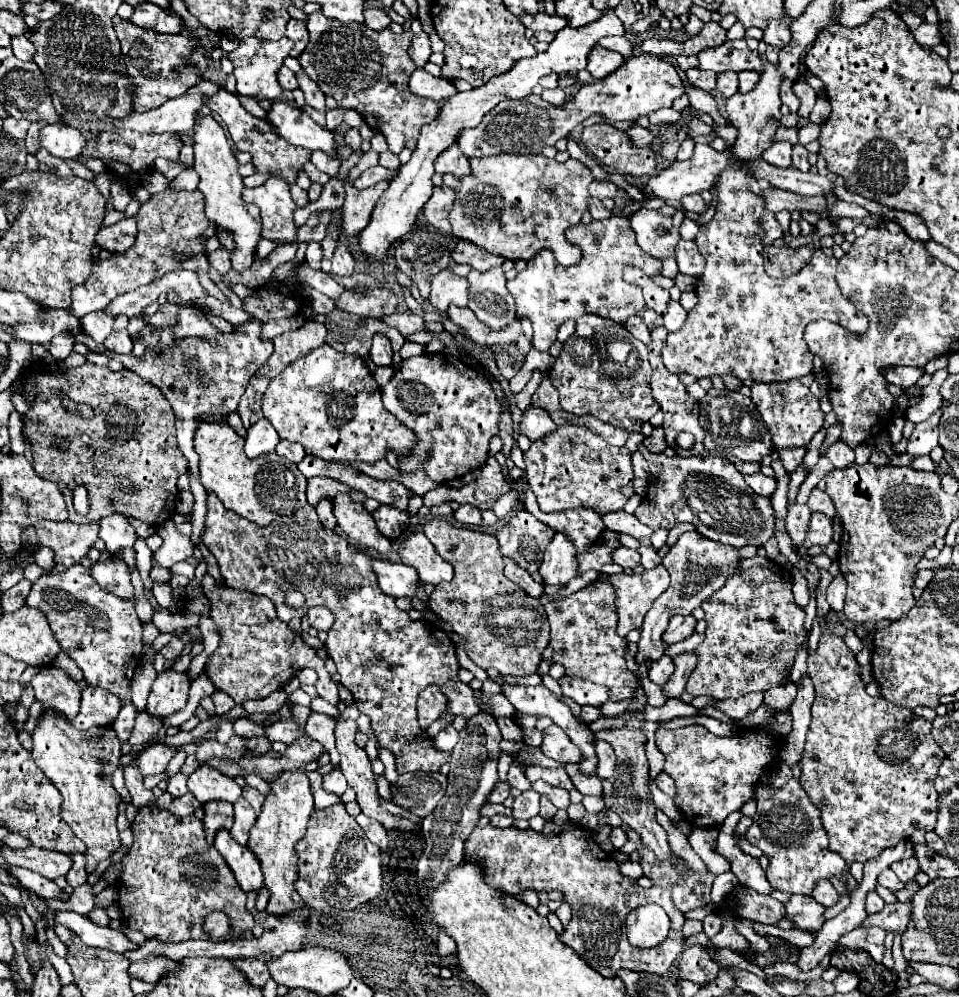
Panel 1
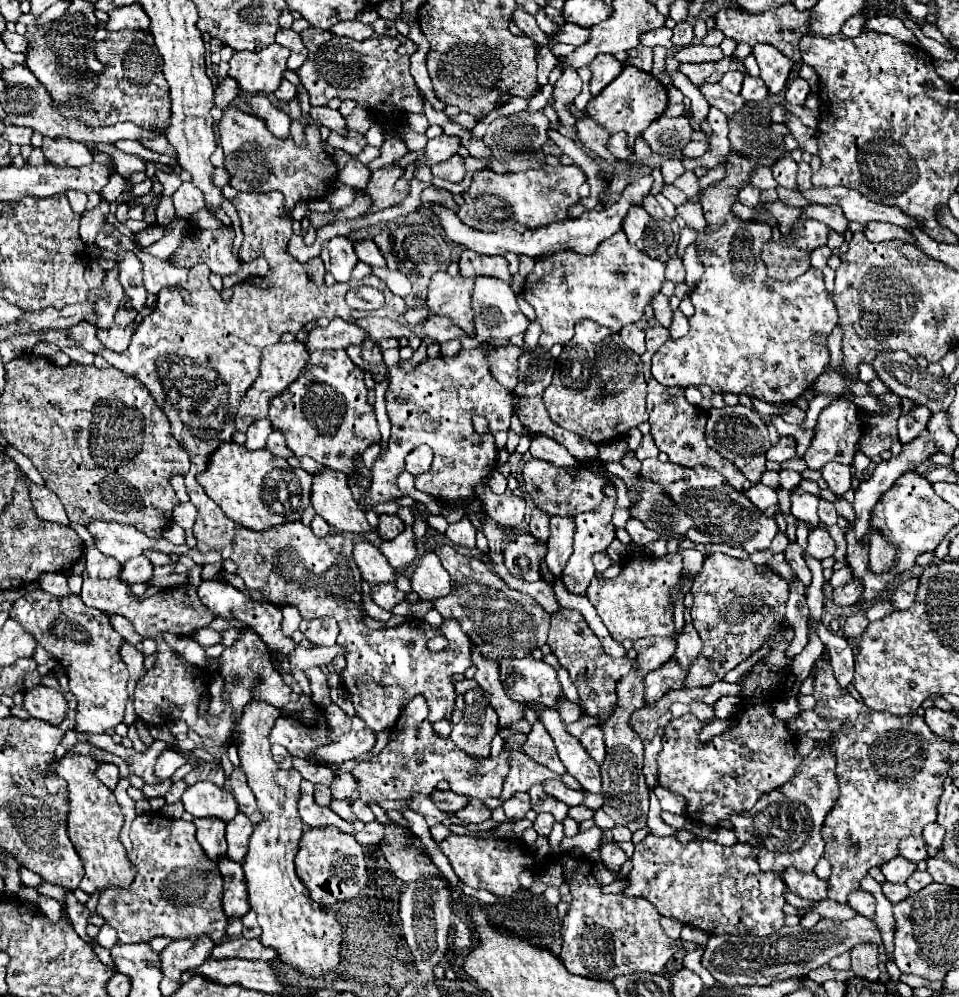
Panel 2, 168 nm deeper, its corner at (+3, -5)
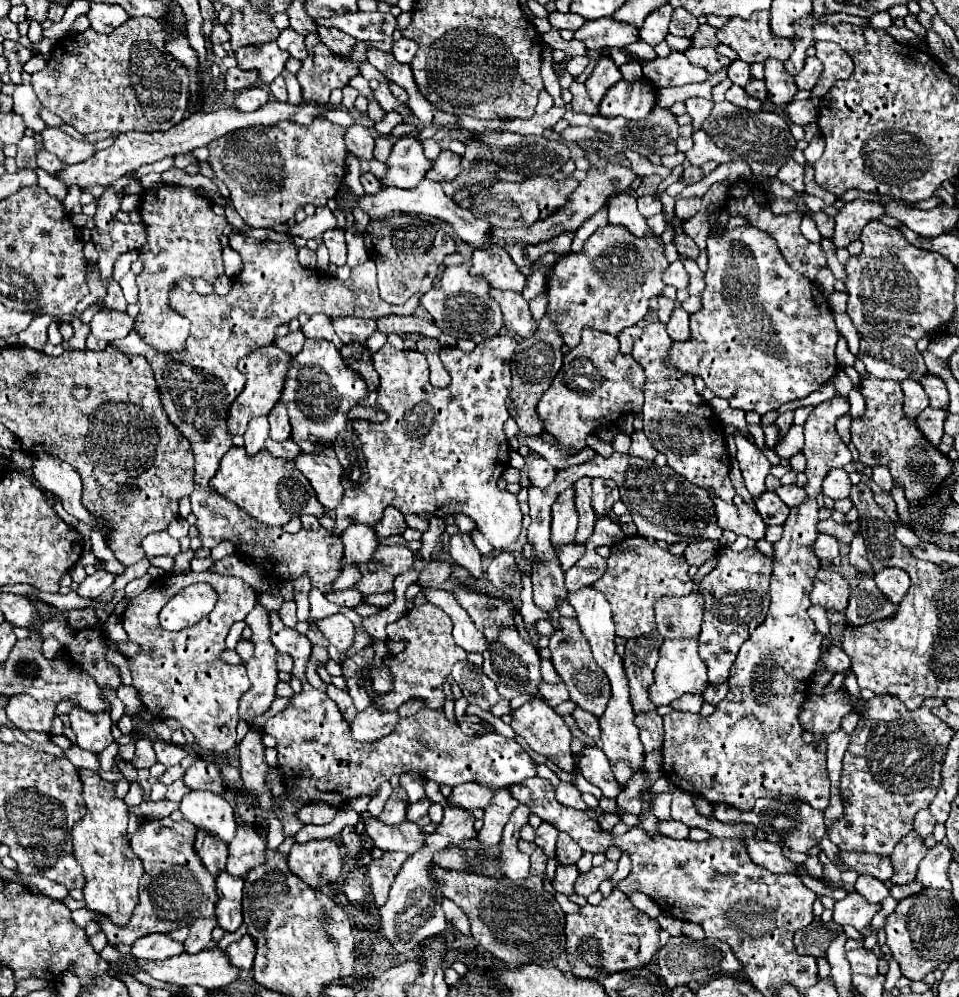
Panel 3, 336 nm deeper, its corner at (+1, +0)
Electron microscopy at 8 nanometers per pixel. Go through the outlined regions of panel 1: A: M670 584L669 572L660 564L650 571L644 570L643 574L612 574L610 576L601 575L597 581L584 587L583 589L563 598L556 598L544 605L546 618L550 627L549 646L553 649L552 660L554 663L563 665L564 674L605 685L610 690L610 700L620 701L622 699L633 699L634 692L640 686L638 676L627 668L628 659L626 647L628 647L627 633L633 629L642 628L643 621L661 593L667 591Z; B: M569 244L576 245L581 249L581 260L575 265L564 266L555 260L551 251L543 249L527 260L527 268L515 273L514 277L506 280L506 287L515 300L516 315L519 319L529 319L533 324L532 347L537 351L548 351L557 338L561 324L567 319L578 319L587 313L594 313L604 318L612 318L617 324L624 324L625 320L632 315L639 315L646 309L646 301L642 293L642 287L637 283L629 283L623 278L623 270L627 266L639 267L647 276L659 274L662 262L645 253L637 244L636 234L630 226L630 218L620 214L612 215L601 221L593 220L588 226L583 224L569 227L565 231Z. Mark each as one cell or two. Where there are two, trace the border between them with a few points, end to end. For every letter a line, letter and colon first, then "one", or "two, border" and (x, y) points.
A: two, border (608, 576), (615, 597), (616, 632), (624, 637)
B: one

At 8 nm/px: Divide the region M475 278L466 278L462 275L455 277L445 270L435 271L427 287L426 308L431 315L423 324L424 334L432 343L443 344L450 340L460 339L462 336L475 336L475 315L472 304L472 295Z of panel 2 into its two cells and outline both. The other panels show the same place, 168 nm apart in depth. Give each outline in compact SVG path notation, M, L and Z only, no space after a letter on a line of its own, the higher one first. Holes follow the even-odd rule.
M445 270L435 271L427 287L426 308L431 314L444 316L469 337L475 336L472 295L475 278L455 277Z
M431 314L423 324L424 334L432 343L443 344L450 340L460 339L462 336L467 336L458 326L444 317Z

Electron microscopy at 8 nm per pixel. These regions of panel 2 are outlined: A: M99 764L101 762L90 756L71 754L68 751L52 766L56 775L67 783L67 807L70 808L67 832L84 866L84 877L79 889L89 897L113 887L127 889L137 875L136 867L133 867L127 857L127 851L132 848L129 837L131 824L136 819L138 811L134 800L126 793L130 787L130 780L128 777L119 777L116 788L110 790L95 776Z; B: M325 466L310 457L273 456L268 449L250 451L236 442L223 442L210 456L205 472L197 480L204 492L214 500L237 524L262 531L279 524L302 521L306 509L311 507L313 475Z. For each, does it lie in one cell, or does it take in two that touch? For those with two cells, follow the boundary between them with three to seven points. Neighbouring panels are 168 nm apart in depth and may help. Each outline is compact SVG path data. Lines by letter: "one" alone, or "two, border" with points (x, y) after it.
A: two, border (113, 791), (124, 819), (118, 838), (126, 851)
B: two, border (284, 459), (291, 465), (301, 467), (313, 474)

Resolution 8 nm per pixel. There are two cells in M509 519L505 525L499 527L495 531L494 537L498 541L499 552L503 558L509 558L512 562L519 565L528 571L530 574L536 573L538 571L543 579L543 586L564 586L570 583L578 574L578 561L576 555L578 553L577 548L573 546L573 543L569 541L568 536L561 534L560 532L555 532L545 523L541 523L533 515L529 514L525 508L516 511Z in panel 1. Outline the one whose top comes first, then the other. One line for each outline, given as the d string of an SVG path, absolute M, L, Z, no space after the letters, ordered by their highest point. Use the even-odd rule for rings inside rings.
M525 508L516 512L512 519L495 531L494 537L503 558L511 559L533 574L538 571L545 548L553 539L555 531L529 514Z
M555 532L539 564L538 573L543 579L543 586L564 586L578 574L578 551L568 536Z

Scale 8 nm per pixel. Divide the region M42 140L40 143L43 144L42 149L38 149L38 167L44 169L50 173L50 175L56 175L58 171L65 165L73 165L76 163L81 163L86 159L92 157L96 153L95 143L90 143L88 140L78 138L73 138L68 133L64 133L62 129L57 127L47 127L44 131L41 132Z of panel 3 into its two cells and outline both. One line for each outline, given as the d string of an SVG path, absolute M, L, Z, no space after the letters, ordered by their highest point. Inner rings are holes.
M47 127L41 132L43 149L52 153L65 165L81 163L96 153L95 143L73 138L57 127Z
M38 149L37 153L37 166L50 173L50 175L55 176L56 173L64 167L64 163L62 163L56 155L46 151L46 149Z

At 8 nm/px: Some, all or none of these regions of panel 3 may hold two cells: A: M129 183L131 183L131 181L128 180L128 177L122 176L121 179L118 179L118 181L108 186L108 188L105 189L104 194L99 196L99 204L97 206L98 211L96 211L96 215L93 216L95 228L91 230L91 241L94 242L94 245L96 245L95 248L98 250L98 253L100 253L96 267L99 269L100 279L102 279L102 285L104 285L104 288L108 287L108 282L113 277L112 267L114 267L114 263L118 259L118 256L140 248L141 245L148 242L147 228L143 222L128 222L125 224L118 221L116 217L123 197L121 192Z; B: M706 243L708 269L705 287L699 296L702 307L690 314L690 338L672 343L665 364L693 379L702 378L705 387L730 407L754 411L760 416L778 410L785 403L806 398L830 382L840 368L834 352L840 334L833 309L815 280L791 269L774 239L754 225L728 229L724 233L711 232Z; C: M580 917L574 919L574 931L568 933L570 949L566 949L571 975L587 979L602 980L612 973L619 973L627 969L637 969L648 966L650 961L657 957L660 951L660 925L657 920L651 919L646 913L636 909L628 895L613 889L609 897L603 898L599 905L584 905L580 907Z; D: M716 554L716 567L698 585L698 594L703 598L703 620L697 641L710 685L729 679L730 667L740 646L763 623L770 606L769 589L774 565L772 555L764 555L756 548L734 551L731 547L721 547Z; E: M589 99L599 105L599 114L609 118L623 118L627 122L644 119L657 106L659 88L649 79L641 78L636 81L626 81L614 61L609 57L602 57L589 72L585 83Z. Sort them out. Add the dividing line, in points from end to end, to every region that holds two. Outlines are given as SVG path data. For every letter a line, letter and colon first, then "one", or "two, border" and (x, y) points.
A: one
B: one
C: one
D: one
E: two, border (622, 78), (604, 93), (599, 104)

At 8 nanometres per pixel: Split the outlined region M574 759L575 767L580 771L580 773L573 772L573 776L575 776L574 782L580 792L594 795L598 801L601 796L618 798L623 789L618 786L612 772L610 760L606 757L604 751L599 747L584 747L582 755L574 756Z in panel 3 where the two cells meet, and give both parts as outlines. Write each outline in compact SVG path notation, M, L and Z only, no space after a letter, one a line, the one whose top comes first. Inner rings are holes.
M584 747L582 755L574 756L575 767L592 785L599 787L603 796L618 798L623 789L614 778L611 763L599 747Z
M573 772L574 782L576 787L578 787L578 790L582 793L588 793L591 795L594 795L596 799L600 799L601 796L603 796L602 791L600 791L599 787L596 787L595 785L592 785L589 781L584 778L581 773L575 773Z

